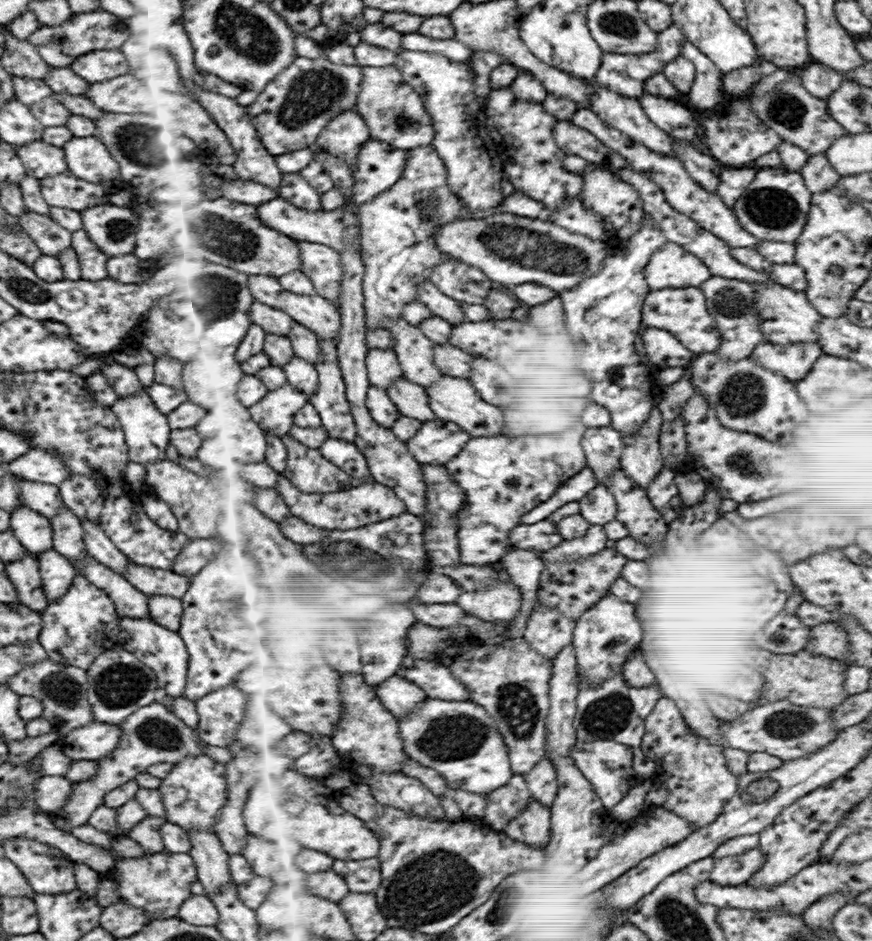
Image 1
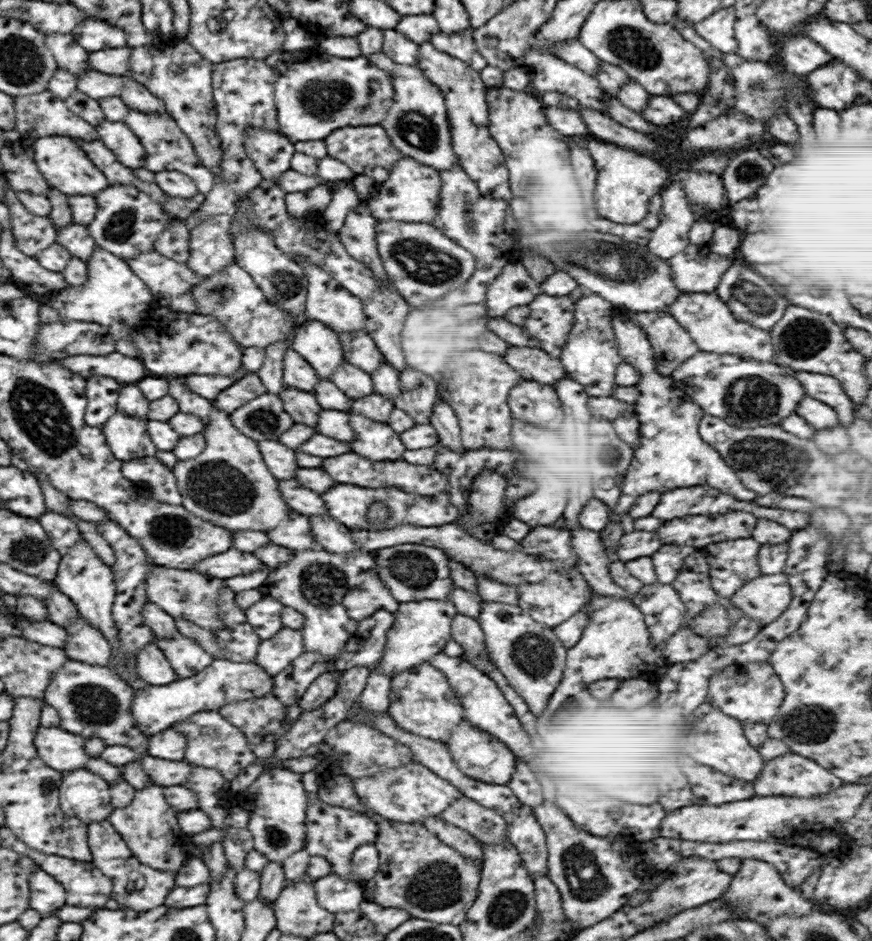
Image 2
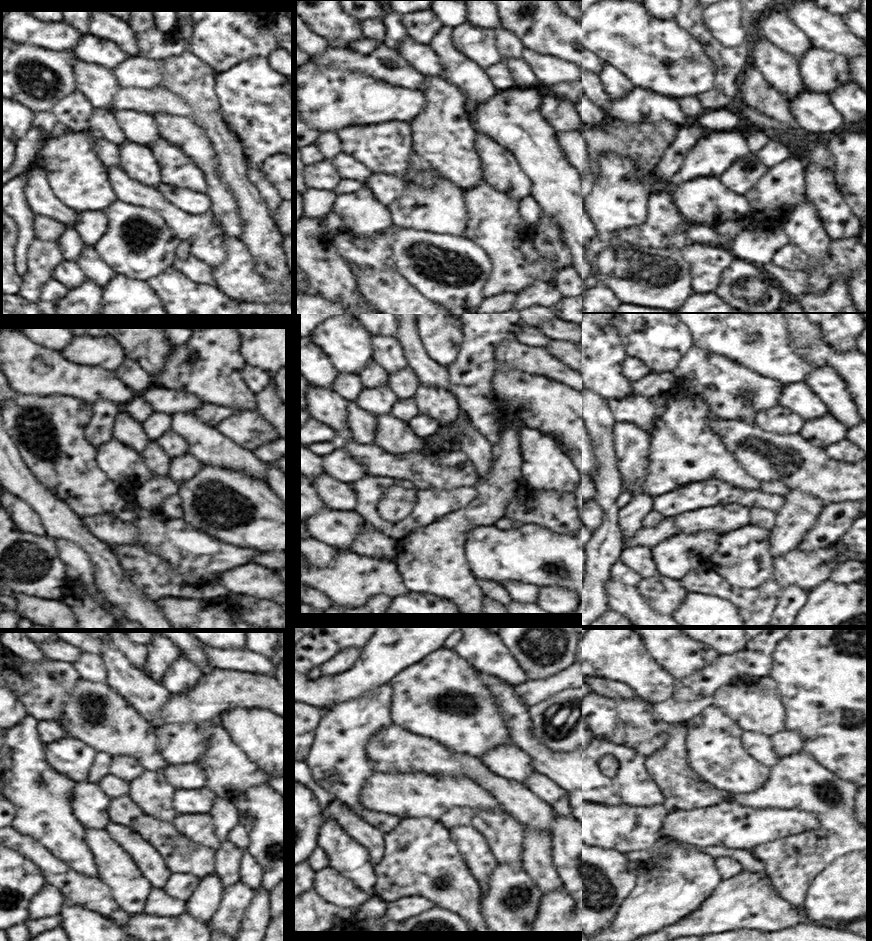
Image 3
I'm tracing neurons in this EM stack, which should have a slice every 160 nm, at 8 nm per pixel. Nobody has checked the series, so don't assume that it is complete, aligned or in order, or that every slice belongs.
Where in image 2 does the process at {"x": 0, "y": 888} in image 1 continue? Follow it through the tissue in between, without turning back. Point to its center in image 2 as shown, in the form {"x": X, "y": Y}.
{"x": 47, "y": 896}

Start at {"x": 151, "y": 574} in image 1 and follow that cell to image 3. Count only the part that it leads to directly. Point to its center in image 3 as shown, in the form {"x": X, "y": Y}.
{"x": 255, "y": 580}

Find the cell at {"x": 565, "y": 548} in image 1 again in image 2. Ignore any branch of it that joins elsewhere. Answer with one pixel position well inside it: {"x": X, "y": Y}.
{"x": 562, "y": 595}

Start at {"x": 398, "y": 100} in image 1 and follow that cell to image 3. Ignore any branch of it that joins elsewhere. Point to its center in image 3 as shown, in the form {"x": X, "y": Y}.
{"x": 441, "y": 132}

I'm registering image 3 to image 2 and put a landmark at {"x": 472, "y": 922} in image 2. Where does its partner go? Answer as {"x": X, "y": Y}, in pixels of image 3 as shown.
{"x": 476, "y": 911}

